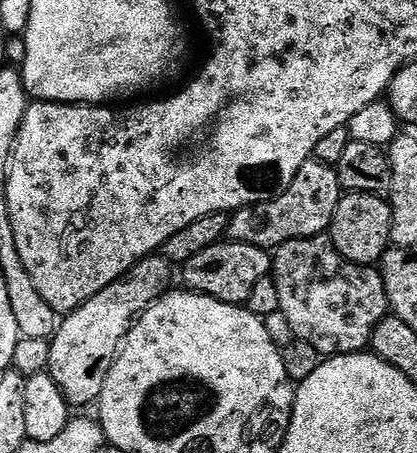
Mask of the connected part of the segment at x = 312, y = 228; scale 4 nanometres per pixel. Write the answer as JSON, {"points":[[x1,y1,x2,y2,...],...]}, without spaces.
{"points":[[310,159,295,174,291,186,274,200,265,200,262,204,249,204,238,208,229,217,228,239,235,244,250,244,256,248,275,250,283,242,291,242,308,236,320,236,333,221,335,210,339,206,343,189,337,169,331,164,320,164]]}

